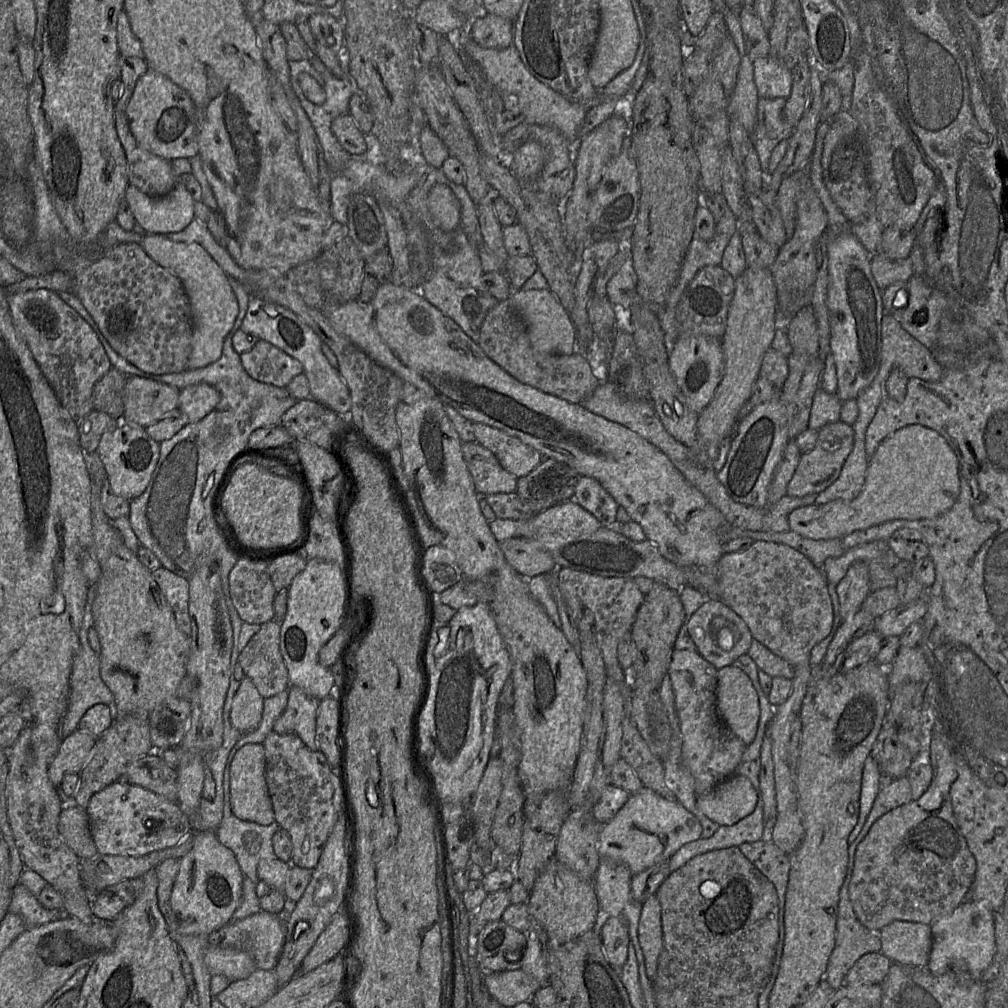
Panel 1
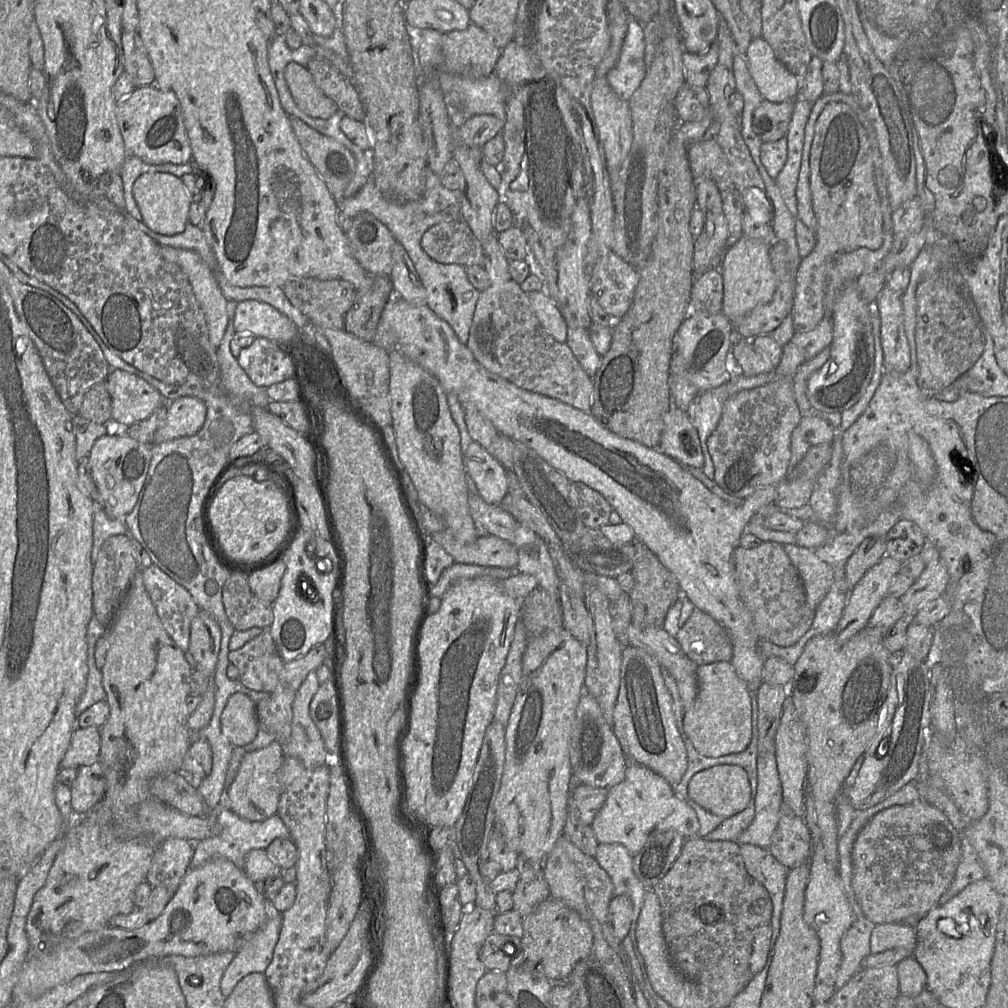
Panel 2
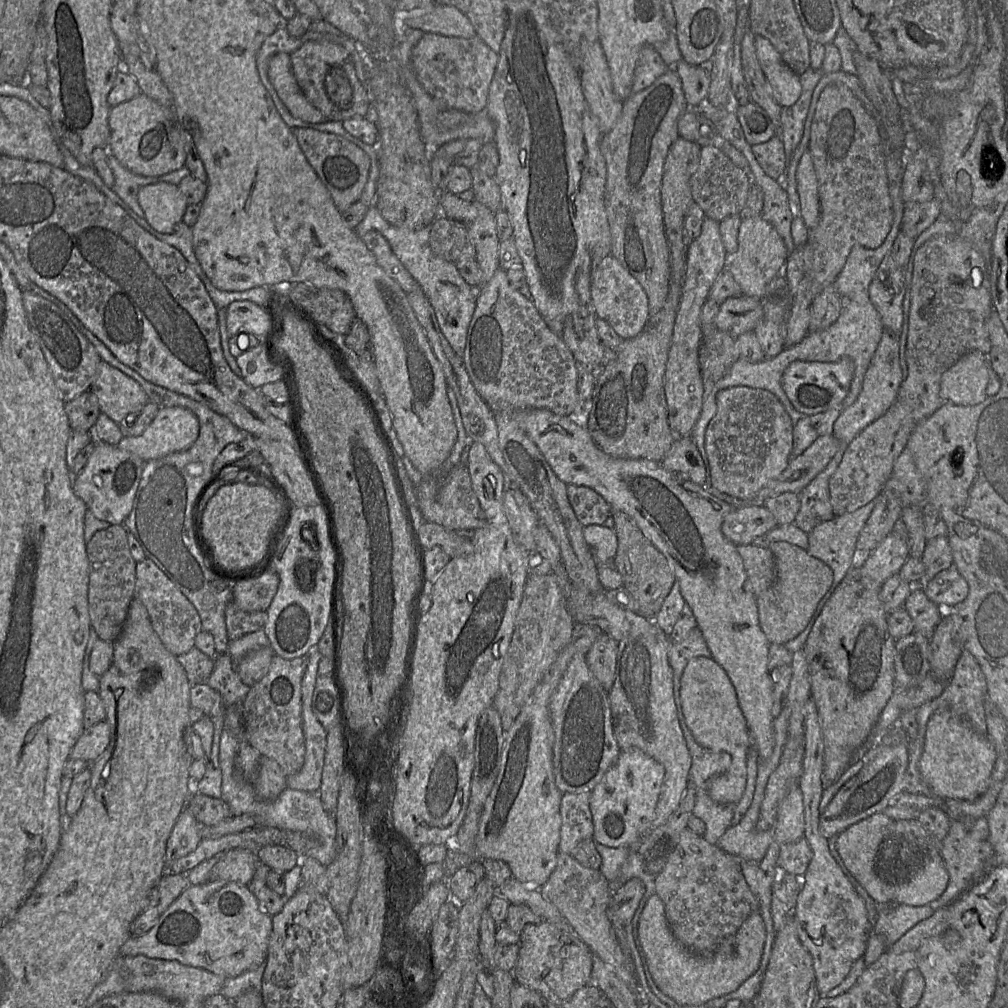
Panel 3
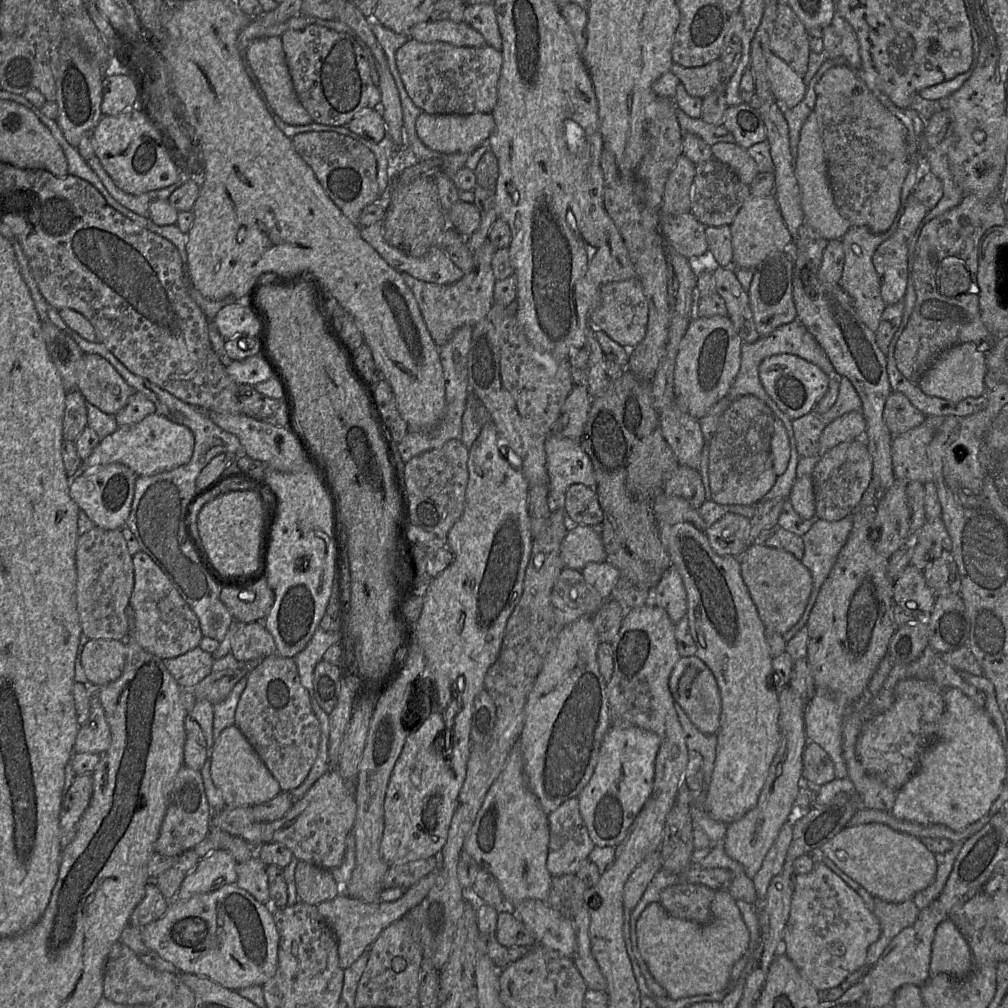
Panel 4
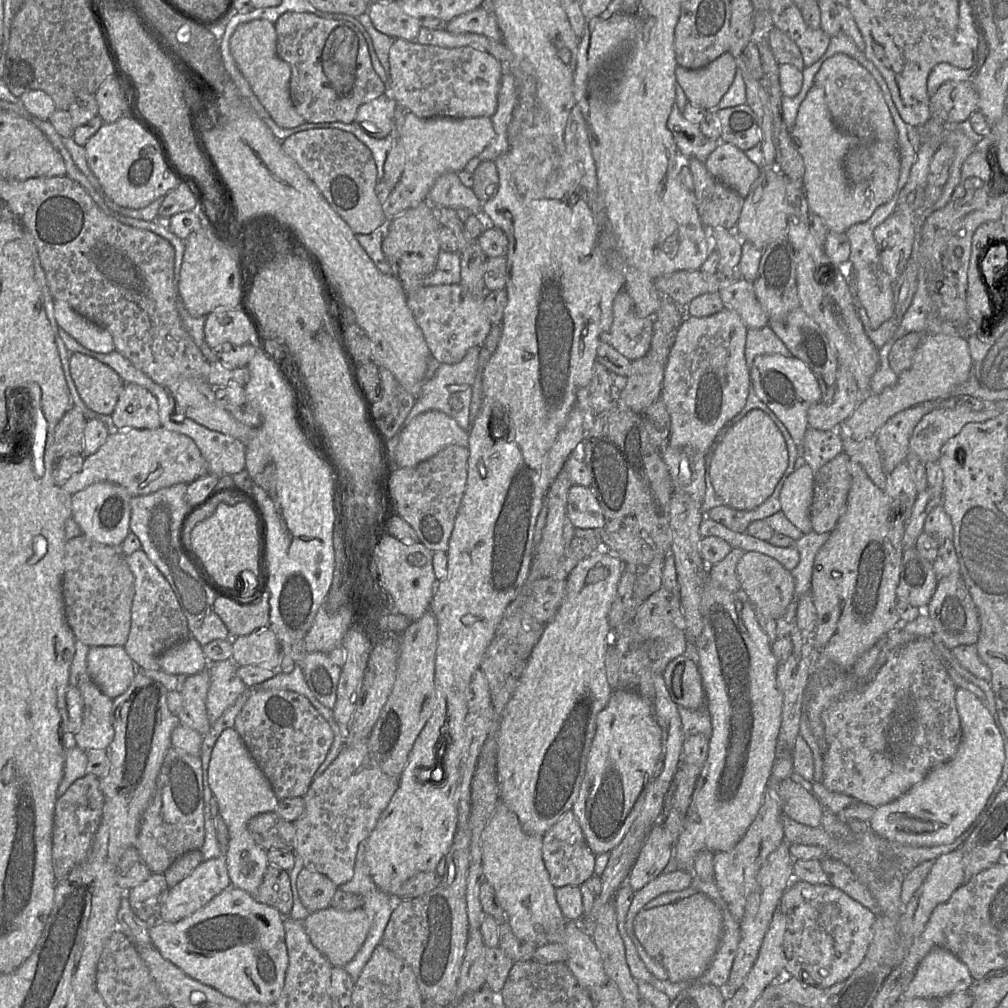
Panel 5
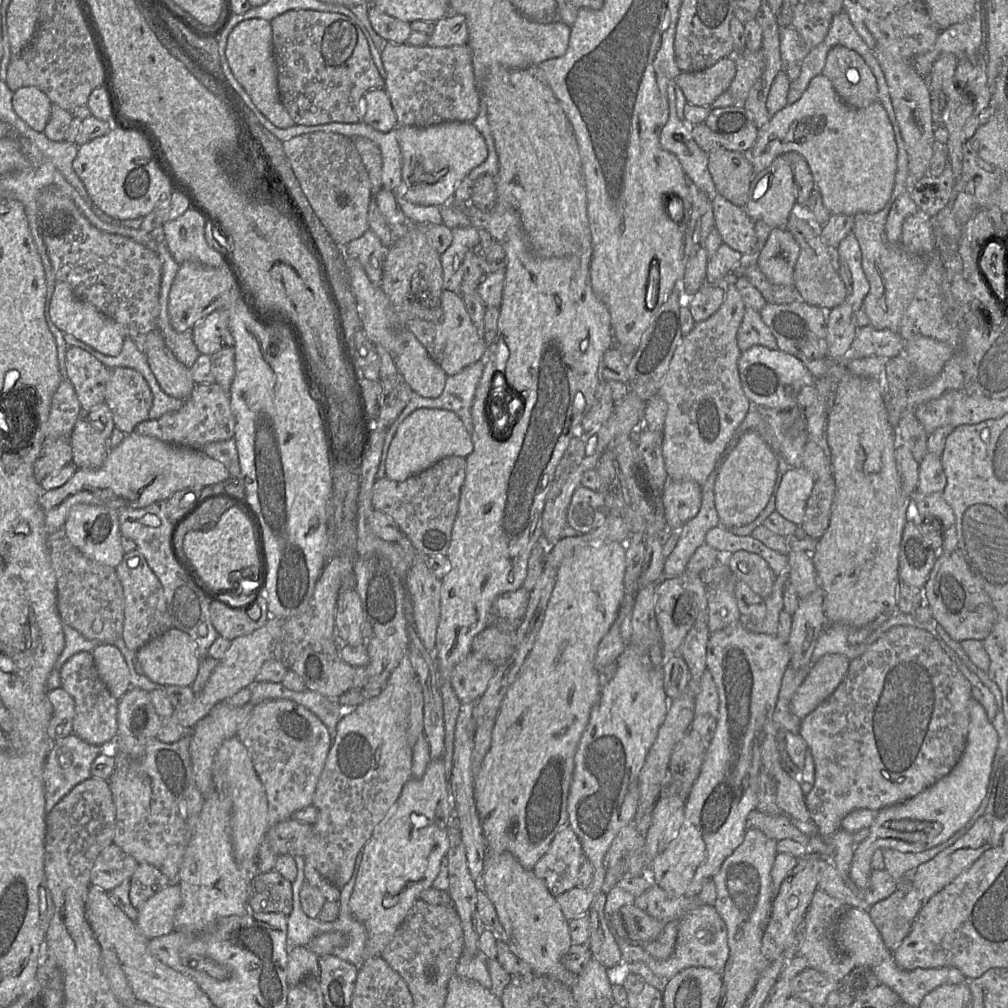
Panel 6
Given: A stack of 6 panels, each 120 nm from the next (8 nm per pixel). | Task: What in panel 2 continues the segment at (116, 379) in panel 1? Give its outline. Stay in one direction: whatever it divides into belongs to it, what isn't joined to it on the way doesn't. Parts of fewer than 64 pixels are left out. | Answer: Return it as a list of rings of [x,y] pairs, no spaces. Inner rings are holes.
[[[105,381],[92,386],[84,395],[79,417],[104,424],[112,414],[111,397]]]

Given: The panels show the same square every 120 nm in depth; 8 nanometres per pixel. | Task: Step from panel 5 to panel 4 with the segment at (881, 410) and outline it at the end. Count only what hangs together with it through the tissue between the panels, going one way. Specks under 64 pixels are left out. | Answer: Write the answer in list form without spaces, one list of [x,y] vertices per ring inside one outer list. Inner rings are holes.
[[[972,342],[957,344],[944,351],[918,382],[926,395],[949,401],[980,397],[985,394],[986,351]],[[853,411],[827,425],[819,439],[819,455],[823,456],[837,445],[860,439],[866,432],[866,421],[861,411]]]

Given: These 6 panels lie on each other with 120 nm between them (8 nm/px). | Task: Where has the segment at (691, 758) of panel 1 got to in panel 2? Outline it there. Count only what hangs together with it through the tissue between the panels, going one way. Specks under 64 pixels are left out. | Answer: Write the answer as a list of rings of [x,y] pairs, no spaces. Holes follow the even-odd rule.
[[[633,624],[627,631],[627,645],[643,649],[675,679],[683,703],[688,710],[698,692],[697,668],[677,640],[662,628],[641,628]]]

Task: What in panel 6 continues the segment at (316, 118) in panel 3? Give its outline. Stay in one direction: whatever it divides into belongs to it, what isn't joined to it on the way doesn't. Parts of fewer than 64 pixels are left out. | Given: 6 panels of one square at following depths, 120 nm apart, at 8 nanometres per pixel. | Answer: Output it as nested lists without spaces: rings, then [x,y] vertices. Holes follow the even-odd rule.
[[[261,18],[240,22],[228,36],[225,54],[235,78],[244,87],[257,109],[278,128],[294,126],[295,123],[283,106],[278,91],[271,22]]]

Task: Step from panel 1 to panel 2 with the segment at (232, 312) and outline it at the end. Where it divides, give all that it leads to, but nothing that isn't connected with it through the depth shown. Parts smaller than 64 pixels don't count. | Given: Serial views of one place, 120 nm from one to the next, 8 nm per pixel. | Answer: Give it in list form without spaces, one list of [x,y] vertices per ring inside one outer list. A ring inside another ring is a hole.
[[[160,246],[162,257],[176,264],[187,276],[203,311],[209,340],[217,349],[228,324],[227,300],[223,296],[214,272],[194,251]]]

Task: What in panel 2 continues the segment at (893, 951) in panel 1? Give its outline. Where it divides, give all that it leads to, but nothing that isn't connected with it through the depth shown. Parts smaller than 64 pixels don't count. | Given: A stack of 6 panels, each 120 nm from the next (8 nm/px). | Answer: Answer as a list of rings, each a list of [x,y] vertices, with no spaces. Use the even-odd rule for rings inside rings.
[[[906,923],[876,925],[870,938],[870,949],[873,955],[895,948],[904,948],[913,953],[916,946],[916,928]]]

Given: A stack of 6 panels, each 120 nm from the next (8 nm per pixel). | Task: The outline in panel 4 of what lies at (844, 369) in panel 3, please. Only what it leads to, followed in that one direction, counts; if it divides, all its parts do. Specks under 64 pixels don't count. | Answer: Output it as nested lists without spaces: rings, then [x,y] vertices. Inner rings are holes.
[[[790,354],[764,359],[759,366],[759,378],[770,398],[792,420],[812,412],[829,385],[829,377],[818,366]]]

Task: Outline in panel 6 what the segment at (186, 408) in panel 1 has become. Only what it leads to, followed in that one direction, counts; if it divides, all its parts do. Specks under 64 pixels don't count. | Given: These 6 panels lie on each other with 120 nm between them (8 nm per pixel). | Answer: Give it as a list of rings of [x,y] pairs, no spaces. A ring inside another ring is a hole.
[[[133,432],[126,435],[118,446],[108,450],[107,457],[99,469],[77,469],[61,487],[42,491],[39,504],[45,514],[46,531],[52,534],[64,526],[70,509],[76,504],[99,505],[118,511],[126,508],[144,508],[157,501],[166,501],[179,490],[223,483],[229,477],[226,467],[208,457],[202,450],[171,445],[154,437]]]

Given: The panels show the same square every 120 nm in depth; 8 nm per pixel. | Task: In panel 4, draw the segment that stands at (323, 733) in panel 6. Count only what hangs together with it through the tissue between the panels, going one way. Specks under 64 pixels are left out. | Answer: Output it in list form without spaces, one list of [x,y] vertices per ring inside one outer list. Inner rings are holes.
[[[277,653],[266,657],[249,671],[246,679],[247,686],[238,703],[234,725],[277,780],[281,792],[289,792],[305,781],[317,758],[321,738],[320,723],[312,710],[308,692],[300,682],[294,658],[284,658]]]

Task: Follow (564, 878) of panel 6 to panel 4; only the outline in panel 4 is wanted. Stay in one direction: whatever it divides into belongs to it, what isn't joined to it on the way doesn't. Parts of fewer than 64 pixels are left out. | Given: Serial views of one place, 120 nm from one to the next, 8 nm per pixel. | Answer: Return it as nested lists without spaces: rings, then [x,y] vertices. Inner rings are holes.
[[[574,797],[563,802],[556,810],[548,814],[549,851],[547,869],[552,877],[576,874],[582,864],[589,860],[589,854],[595,845],[579,810],[579,798]]]

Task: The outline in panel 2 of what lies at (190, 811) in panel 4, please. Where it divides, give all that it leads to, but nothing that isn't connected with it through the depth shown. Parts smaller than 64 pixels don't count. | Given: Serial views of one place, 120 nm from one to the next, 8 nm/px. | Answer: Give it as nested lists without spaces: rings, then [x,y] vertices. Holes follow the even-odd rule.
[[[181,838],[167,839],[157,847],[147,881],[151,887],[164,887],[174,895],[189,870],[193,855],[194,843]]]

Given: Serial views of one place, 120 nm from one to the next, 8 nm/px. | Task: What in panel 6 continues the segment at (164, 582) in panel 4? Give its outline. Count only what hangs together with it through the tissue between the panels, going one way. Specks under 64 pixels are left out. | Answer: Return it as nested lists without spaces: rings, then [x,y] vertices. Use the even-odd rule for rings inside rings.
[[[135,549],[125,553],[116,567],[116,573],[125,599],[123,639],[128,649],[136,654],[145,644],[173,628],[172,619],[167,610],[163,586],[141,552]]]

